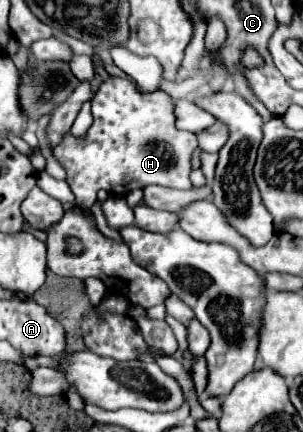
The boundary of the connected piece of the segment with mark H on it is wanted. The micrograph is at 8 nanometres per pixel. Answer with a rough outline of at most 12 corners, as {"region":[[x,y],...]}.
{"region":[[109,77],[85,139],[53,155],[77,205],[191,189],[173,97]]}

